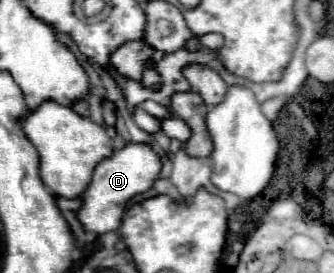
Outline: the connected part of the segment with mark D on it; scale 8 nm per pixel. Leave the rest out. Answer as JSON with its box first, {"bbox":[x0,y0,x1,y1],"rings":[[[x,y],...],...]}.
{"bbox":[77,143,161,235],"rings":[[[127,143],[123,149],[115,151],[111,159],[103,159],[93,171],[91,185],[83,193],[83,207],[77,213],[85,231],[101,235],[119,229],[125,205],[135,195],[149,191],[159,173],[161,173],[161,157],[149,143]]]}

